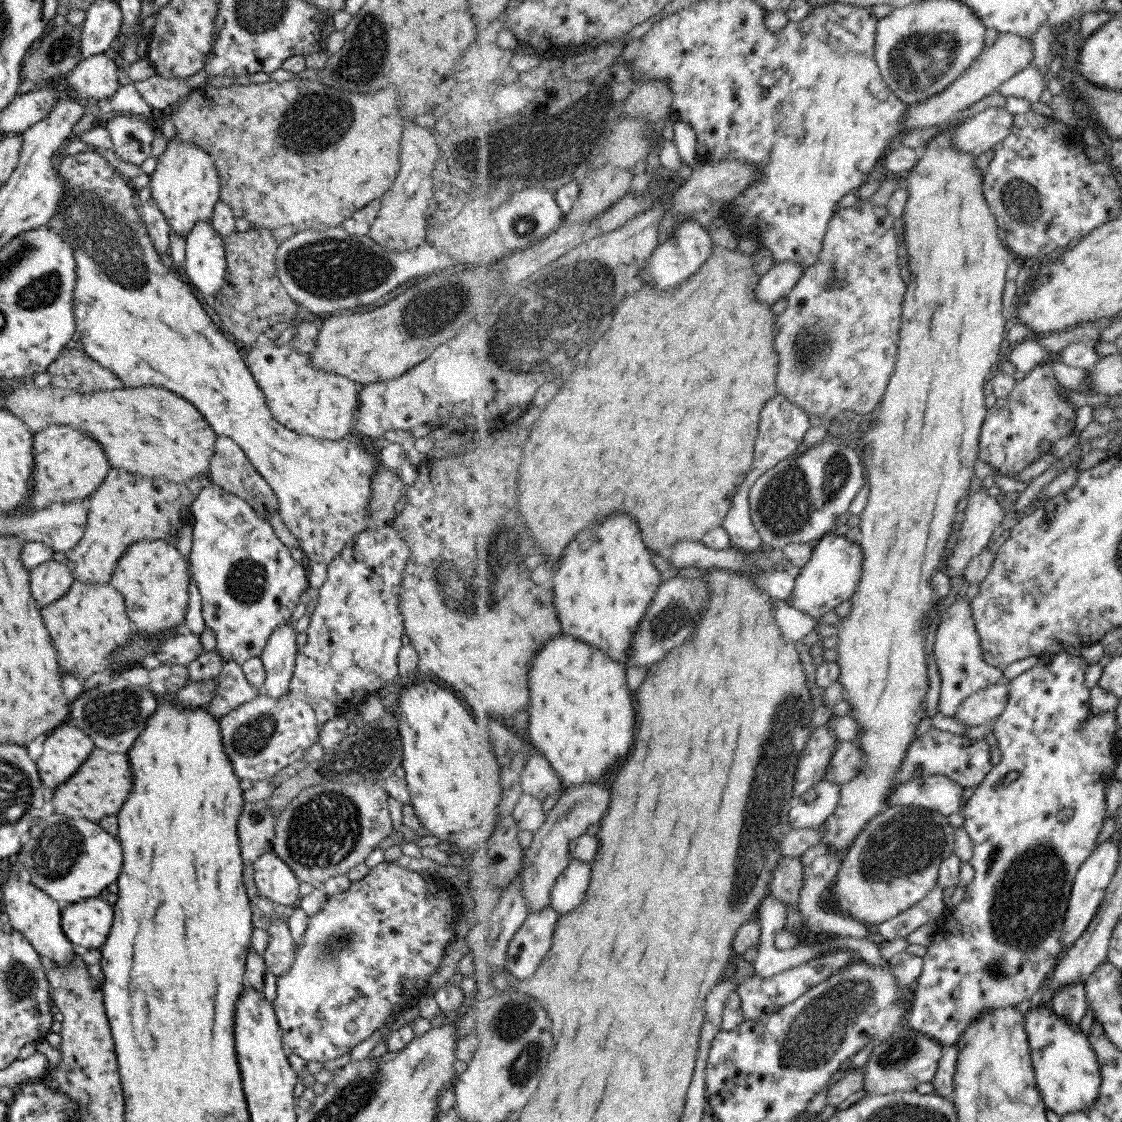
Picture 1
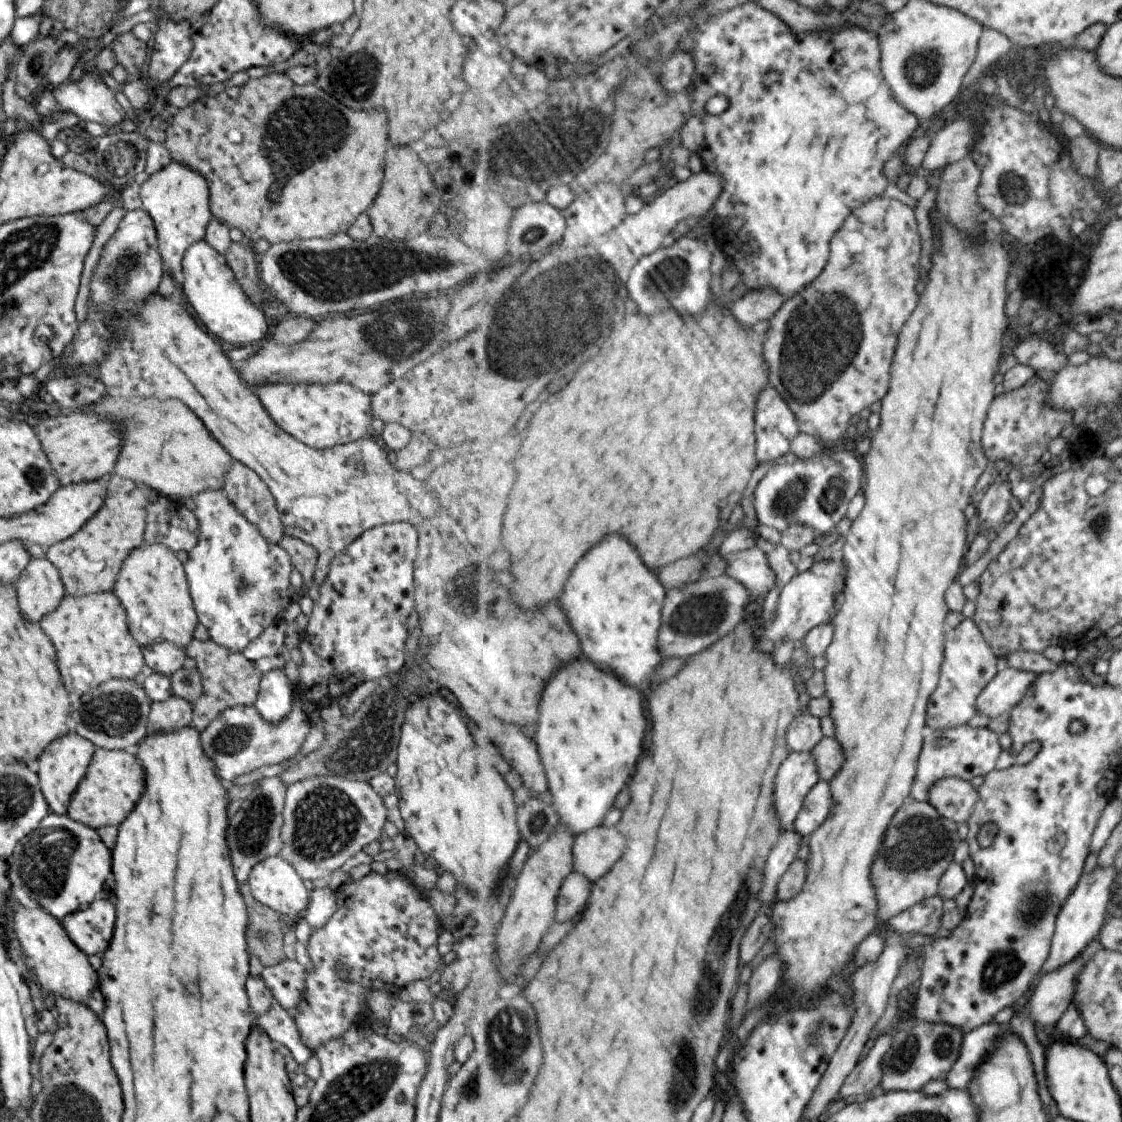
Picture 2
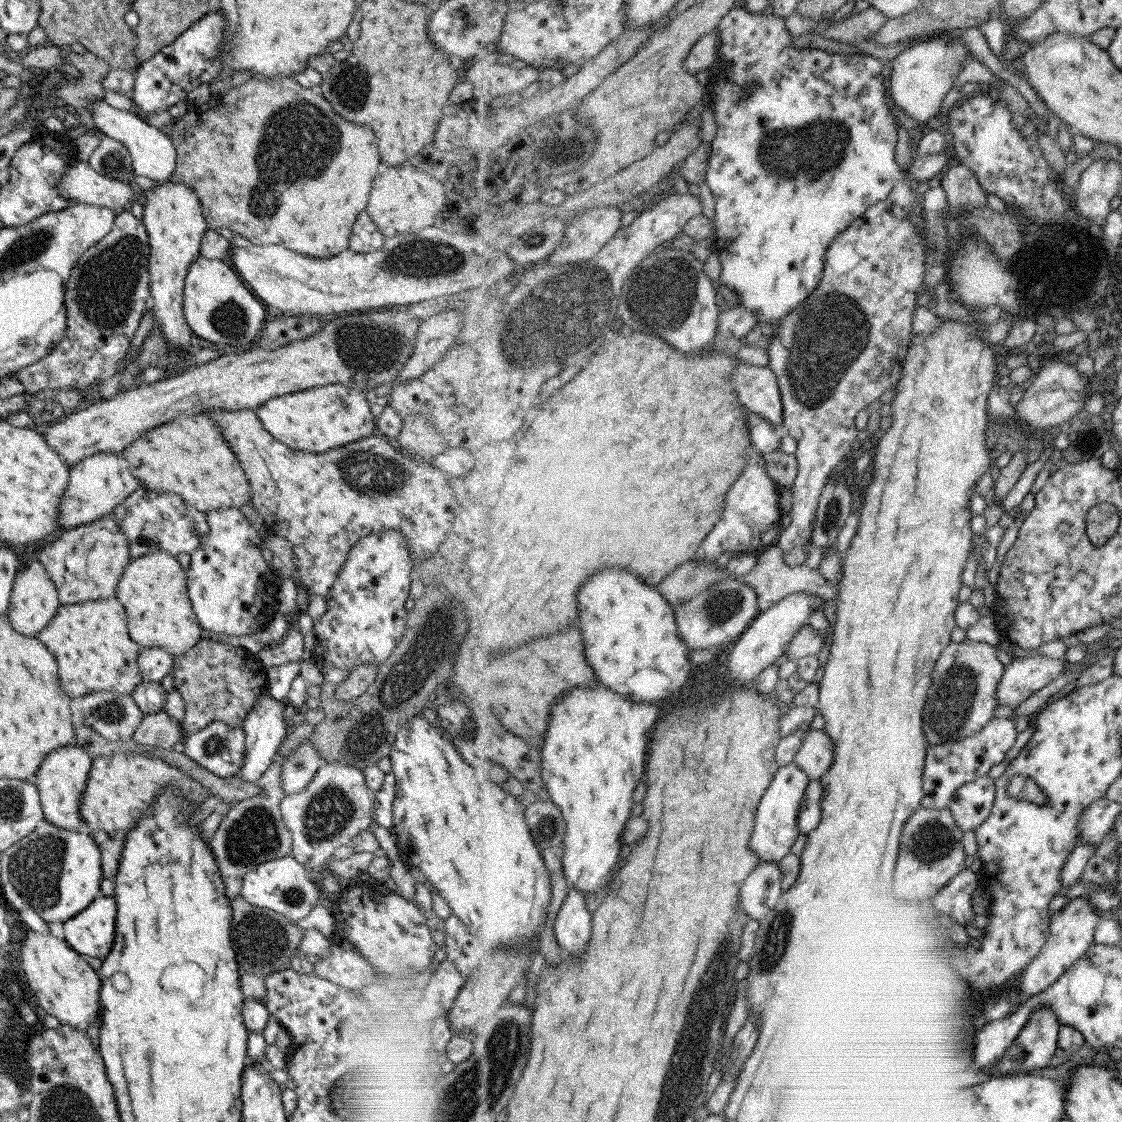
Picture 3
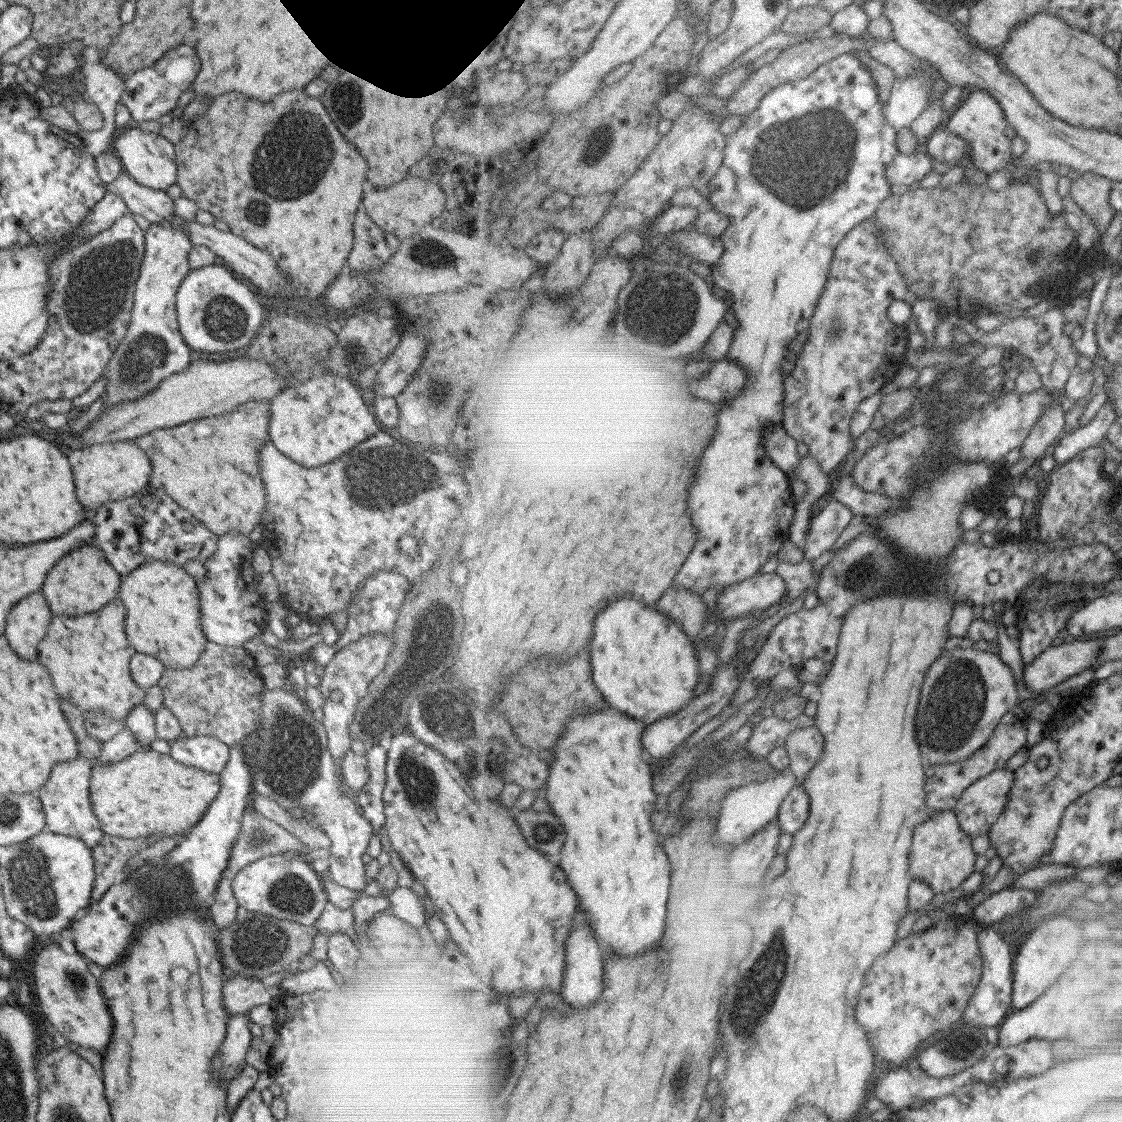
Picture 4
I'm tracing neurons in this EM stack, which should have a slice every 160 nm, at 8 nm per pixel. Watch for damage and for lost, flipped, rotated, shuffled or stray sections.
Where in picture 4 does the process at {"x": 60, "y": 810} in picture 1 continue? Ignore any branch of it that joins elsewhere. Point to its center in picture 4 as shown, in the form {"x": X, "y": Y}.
{"x": 147, "y": 794}

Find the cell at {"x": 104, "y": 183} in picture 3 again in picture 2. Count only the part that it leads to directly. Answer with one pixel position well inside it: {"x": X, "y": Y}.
{"x": 32, "y": 183}

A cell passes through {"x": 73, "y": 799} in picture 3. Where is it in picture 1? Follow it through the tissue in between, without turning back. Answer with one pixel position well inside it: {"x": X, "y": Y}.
{"x": 67, "y": 747}

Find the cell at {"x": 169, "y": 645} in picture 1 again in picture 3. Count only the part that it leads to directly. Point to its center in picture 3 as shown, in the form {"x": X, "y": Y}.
{"x": 154, "y": 664}

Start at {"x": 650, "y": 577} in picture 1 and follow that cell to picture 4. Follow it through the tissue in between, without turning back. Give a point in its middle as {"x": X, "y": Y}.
{"x": 646, "y": 664}

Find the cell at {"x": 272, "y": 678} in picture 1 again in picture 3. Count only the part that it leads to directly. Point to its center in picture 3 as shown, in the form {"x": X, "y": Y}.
{"x": 264, "y": 728}

